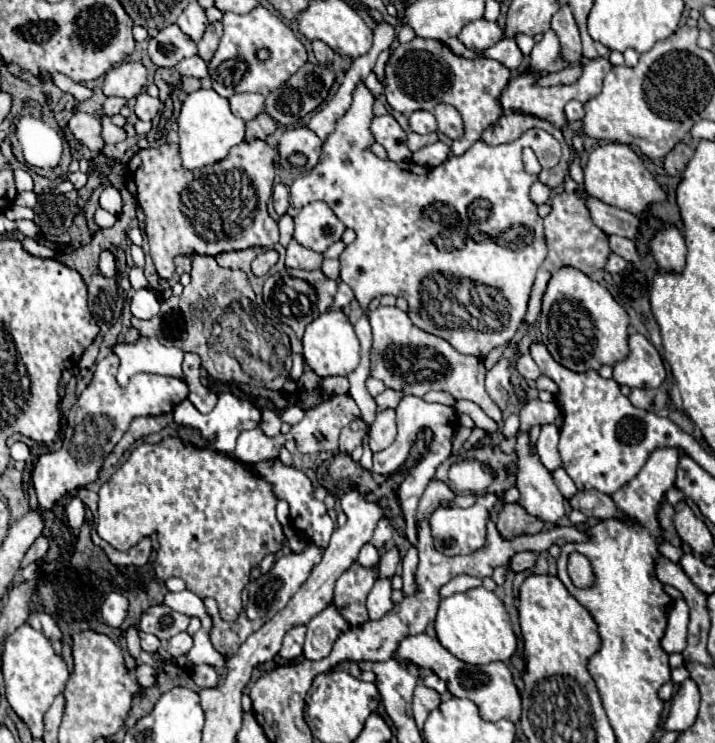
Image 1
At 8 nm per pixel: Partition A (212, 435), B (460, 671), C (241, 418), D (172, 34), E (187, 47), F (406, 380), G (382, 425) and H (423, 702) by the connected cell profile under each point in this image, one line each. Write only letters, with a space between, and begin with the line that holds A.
A C
B
D E
F
G
H

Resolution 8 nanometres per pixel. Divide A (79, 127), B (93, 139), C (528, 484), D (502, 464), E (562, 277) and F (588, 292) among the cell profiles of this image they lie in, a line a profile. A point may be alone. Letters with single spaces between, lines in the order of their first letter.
A B
C
D
E F

